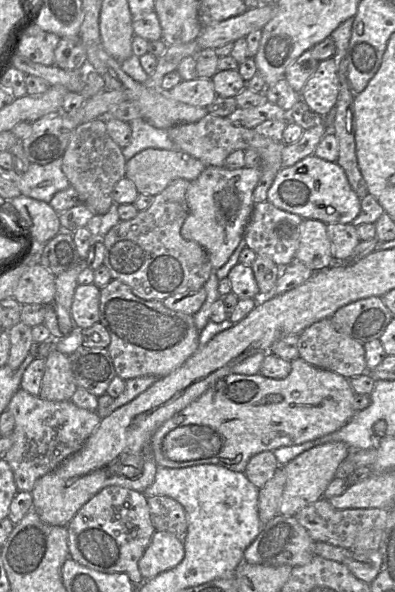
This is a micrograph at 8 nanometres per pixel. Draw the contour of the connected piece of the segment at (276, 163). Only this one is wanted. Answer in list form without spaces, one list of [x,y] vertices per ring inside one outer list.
[[[207,114],[195,123],[178,124],[167,129],[169,138],[181,151],[199,159],[205,165],[224,167],[225,159],[235,150],[255,150],[261,157],[261,177],[253,192],[255,204],[267,201],[268,190],[282,167],[283,141],[275,141],[258,134],[254,128],[234,126],[227,117]]]

